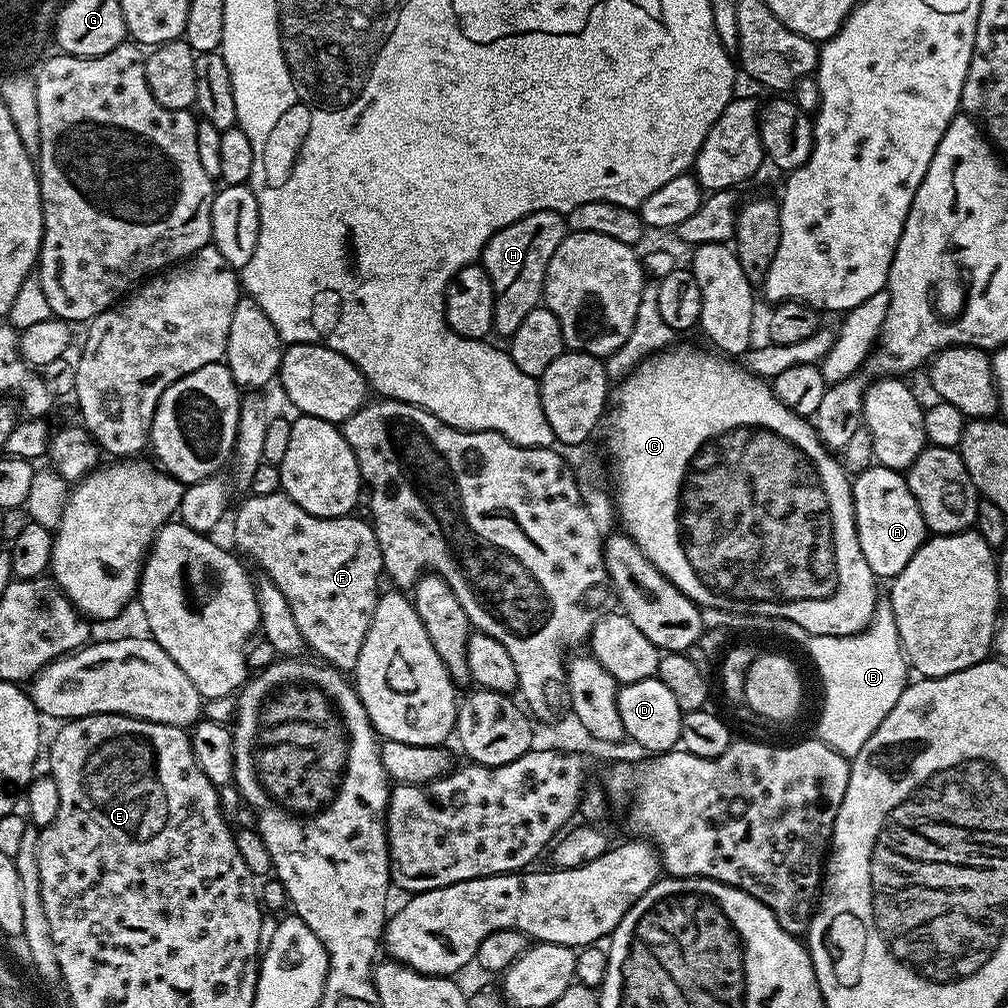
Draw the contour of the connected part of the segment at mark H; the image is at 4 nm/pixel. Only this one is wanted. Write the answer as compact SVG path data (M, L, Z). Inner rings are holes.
M538 210L534 214L526 214L526 218L498 230L498 234L494 234L494 238L490 238L490 242L486 242L482 263L494 286L494 322L492 327L495 335L511 338L514 330L518 330L519 324L522 323L522 318L526 318L526 314L530 314L530 310L534 310L541 303L544 295L544 279L546 278L546 270L550 266L550 258L554 258L554 250L558 250L558 246L562 246L564 237L568 233L565 213L554 210Z

